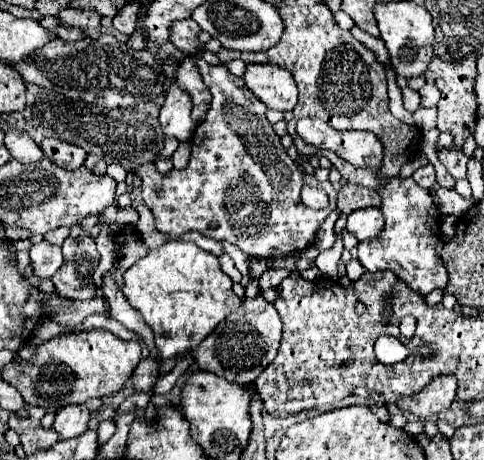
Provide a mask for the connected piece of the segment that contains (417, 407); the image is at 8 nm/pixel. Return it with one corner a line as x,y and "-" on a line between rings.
450,375
436,377
420,393
416,393
412,397
400,397
398,407
402,411
410,411
410,413
426,419
430,415
448,411
456,397
456,389
458,389
456,377
450,377

